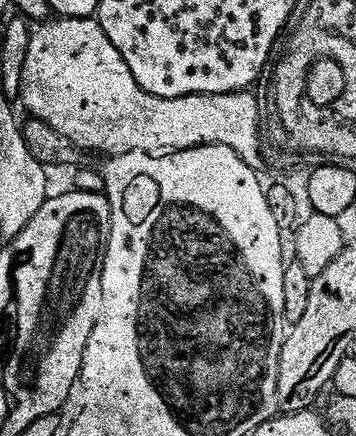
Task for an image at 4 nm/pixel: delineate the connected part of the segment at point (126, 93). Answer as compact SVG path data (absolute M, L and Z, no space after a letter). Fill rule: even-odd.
M88 17L50 19L45 23L39 24L37 28L31 32L26 69L22 72L22 92L24 94L24 102L26 101L26 109L30 112L29 116L33 118L33 120L48 123L48 127L52 127L52 131L56 131L61 137L68 139L75 147L82 151L91 149L94 153L106 153L105 156L111 158L119 157L125 153L153 153L158 155L163 151L194 149L198 145L223 145L224 147L232 147L232 151L236 151L236 155L240 155L240 159L244 159L244 163L248 163L249 165L258 167L261 166L261 161L264 161L262 141L258 137L260 101L255 94L253 97L253 92L243 91L240 93L221 93L220 95L178 97L174 101L172 99L164 99L163 97L153 97L150 93L146 93L142 90L140 83L136 83L132 71L128 71L128 63L124 63L120 51L116 51L116 47L112 47L108 35L104 35L104 31L98 26L97 20Z

